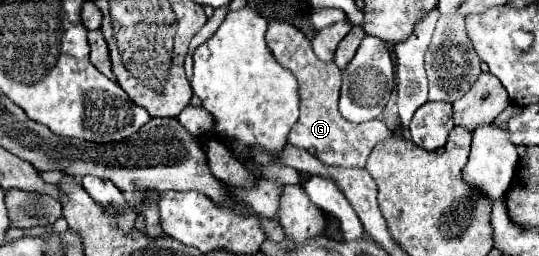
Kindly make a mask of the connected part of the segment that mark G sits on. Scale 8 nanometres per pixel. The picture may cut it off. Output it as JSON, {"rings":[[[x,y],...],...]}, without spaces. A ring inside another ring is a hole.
{"rings":[[[270,22],[266,30],[266,44],[274,58],[290,70],[300,86],[300,118],[292,126],[288,134],[288,144],[304,150],[314,150],[318,158],[328,166],[342,168],[364,168],[374,146],[392,136],[392,130],[384,120],[370,120],[362,124],[352,124],[338,112],[338,94],[340,94],[340,70],[338,66],[320,62],[314,52],[310,40],[306,36],[286,24],[286,22]]]}

